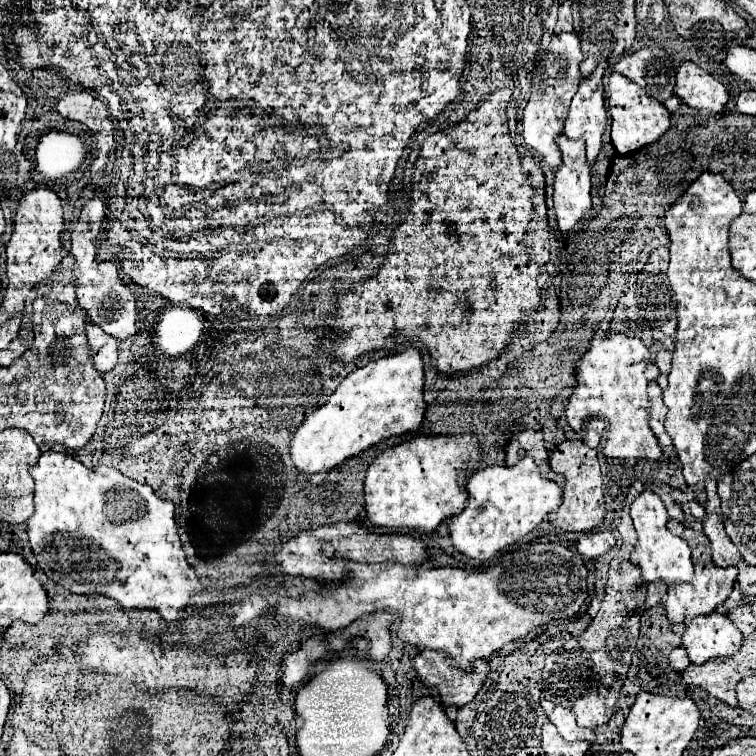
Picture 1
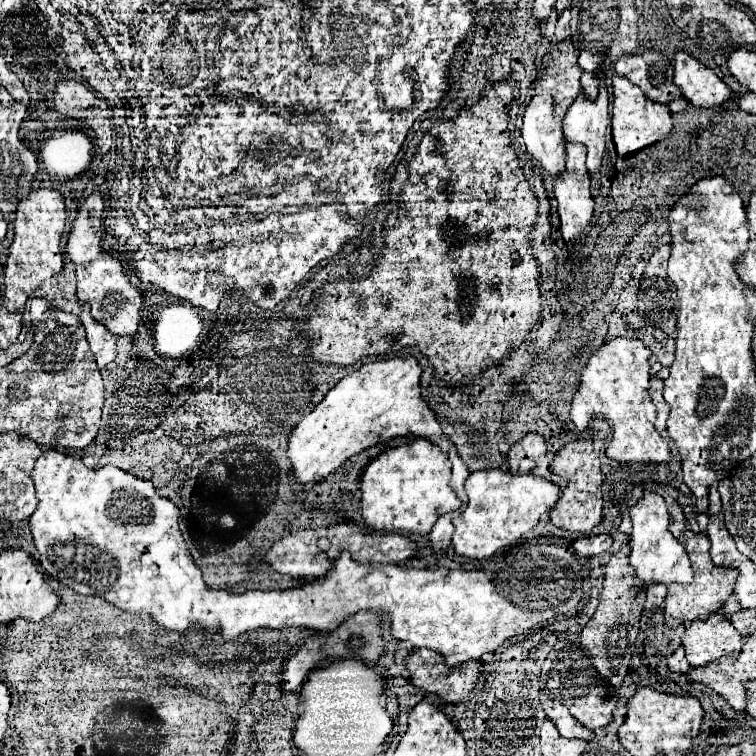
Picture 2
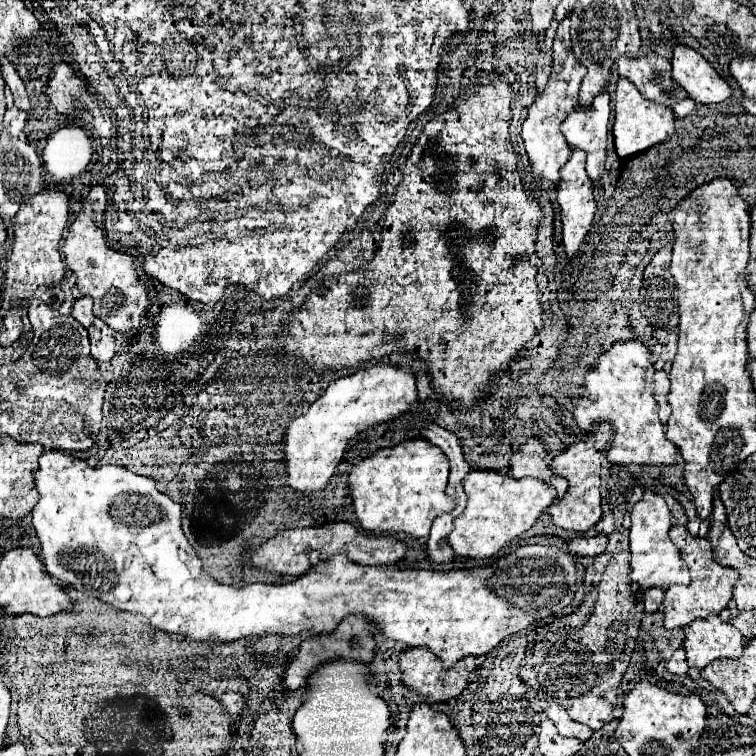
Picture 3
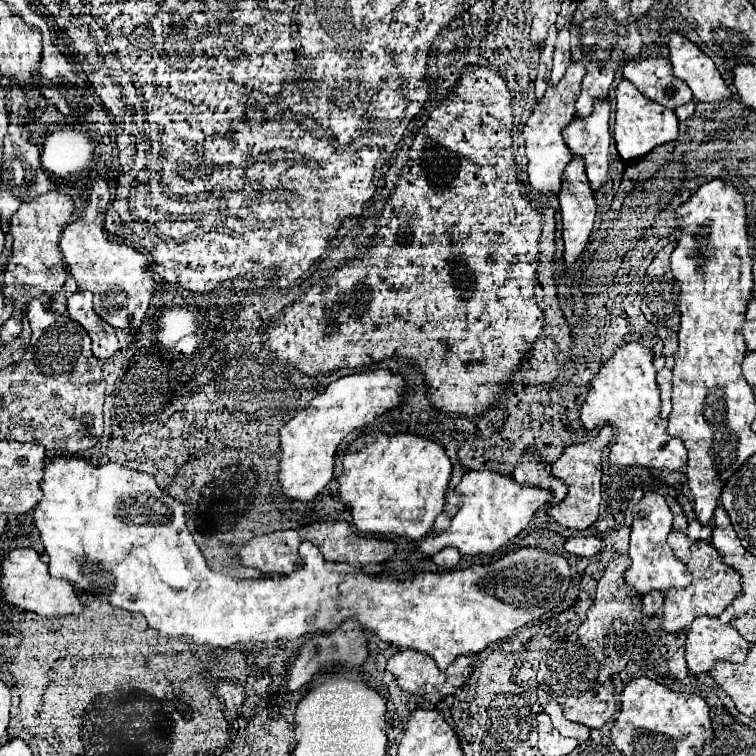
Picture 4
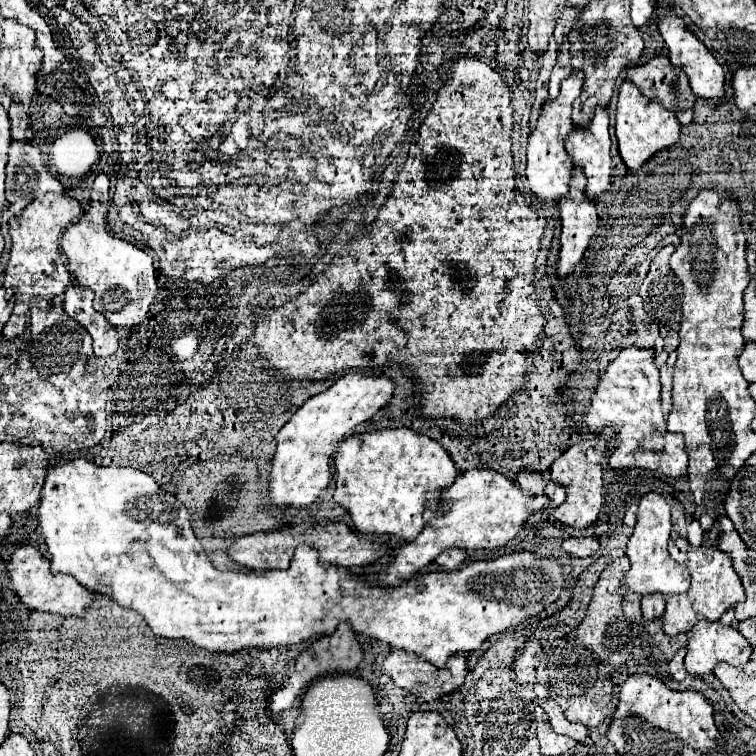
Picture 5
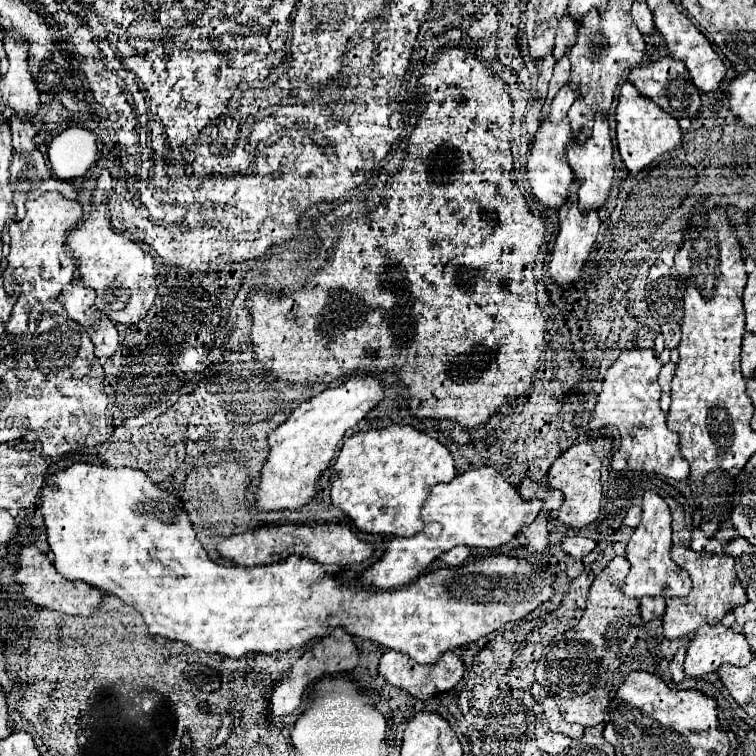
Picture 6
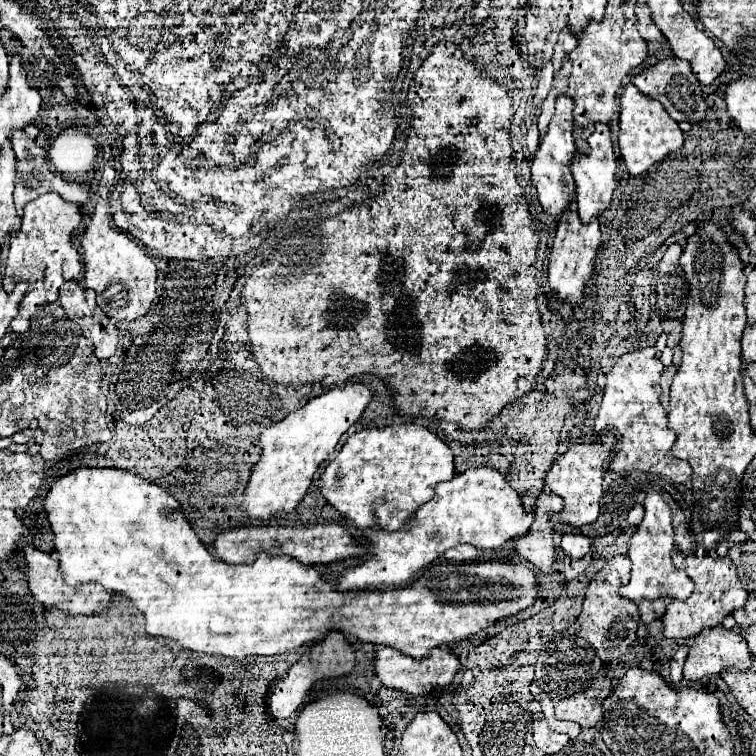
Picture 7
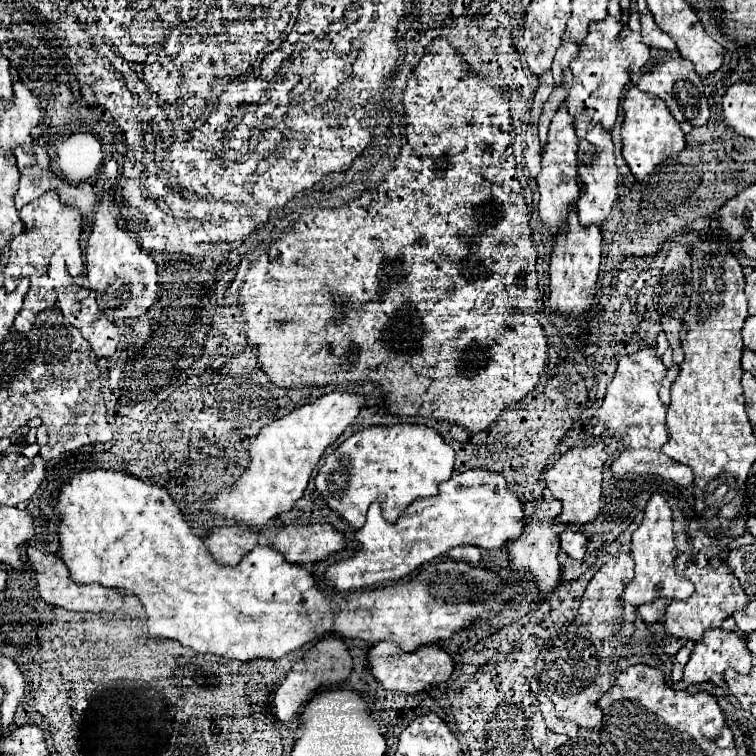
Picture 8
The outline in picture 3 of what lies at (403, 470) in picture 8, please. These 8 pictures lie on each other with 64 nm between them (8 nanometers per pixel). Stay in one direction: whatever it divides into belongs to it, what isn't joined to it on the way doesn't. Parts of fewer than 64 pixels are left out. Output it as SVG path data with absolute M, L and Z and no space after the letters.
M424 438L400 442L394 448L378 450L374 456L360 460L358 464L354 464L352 474L348 475L349 494L351 498L354 498L354 508L358 512L360 526L368 532L406 533L418 539L427 538L434 518L444 512L454 510L454 506L456 506L454 500L450 496L446 496L448 472L450 472L450 464L448 464L446 454Z

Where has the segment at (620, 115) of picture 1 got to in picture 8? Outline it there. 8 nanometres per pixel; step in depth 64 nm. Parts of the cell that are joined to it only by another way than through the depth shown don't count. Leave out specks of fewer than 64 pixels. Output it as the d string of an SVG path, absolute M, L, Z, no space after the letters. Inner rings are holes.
M632 86L624 96L622 108L624 108L624 122L622 122L622 130L620 130L622 156L624 156L630 172L638 180L642 180L646 174L650 174L668 156L680 154L684 150L684 146L686 146L684 132L680 130L680 124L672 118L664 100L660 100L658 96L640 92L636 86ZM644 156L646 156L646 166L644 166Z

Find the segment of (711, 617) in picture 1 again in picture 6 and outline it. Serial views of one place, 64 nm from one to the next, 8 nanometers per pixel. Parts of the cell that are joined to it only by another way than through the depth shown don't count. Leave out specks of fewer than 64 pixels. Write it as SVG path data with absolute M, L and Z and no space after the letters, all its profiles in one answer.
M702 624L700 628L696 628L698 632L692 634L692 642L688 646L686 652L686 660L684 660L684 670L688 676L704 676L710 672L716 672L722 664L732 664L732 666L746 666L752 660L752 652L748 646L748 640L732 630L726 628L724 624Z

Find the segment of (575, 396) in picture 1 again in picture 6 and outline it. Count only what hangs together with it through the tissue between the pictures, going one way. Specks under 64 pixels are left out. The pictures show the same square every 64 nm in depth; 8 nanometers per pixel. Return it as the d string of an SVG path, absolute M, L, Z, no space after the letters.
M622 350L618 360L606 370L602 392L596 398L590 428L598 431L614 426L612 430L616 442L612 442L612 448L608 446L608 458L604 462L608 462L614 452L622 452L624 448L636 448L636 458L644 464L644 470L658 472L674 480L684 480L688 478L688 462L679 452L680 437L668 429L666 414L660 410L660 368L662 364L654 350Z

